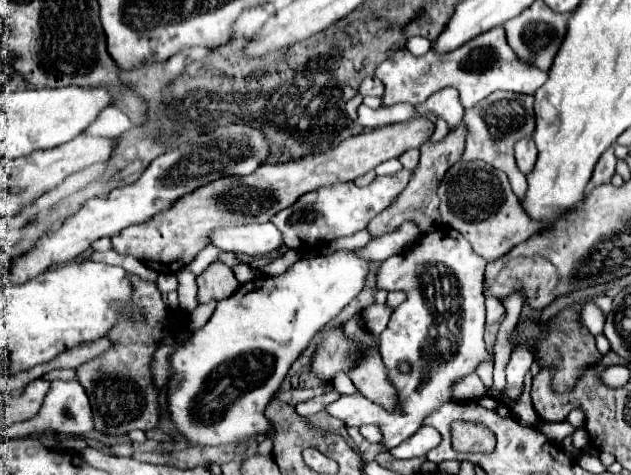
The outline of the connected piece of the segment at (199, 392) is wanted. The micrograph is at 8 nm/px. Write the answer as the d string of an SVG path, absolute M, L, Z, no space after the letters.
M335 250L327 256L299 258L283 274L259 276L239 286L233 296L219 300L211 320L195 330L193 338L171 356L175 376L169 382L169 410L177 430L189 444L241 444L257 434L271 432L273 424L265 418L265 406L281 386L289 366L307 348L311 338L363 290L369 270L371 260L353 250Z

